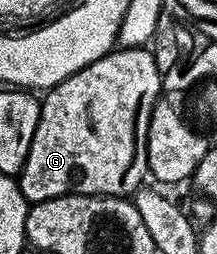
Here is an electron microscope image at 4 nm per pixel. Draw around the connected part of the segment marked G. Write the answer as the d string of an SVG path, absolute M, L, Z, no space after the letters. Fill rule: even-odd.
M115 47L113 50L100 57L96 62L84 66L76 74L64 78L54 88L49 89L41 97L38 110L38 121L36 122L36 134L32 134L32 146L28 146L28 158L24 162L21 172L16 179L18 189L24 194L24 198L30 204L39 204L45 200L51 200L57 196L120 196L123 198L133 197L139 188L143 187L148 176L148 126L152 118L152 110L160 102L163 95L160 72L156 66L156 58L149 47L124 48Z

